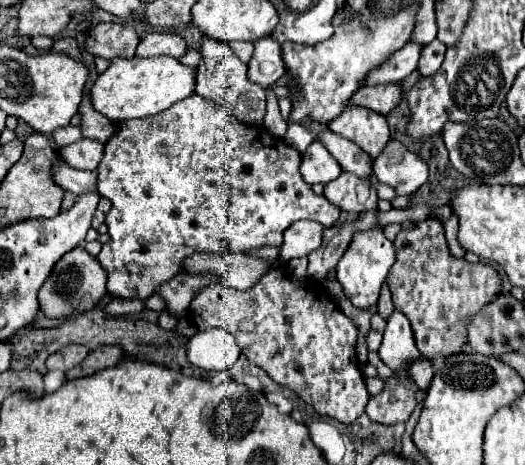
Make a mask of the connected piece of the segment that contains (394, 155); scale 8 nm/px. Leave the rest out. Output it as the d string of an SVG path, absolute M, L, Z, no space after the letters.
M390 140L374 160L374 174L382 184L396 190L398 196L414 194L428 178L426 160L408 150L398 140Z

